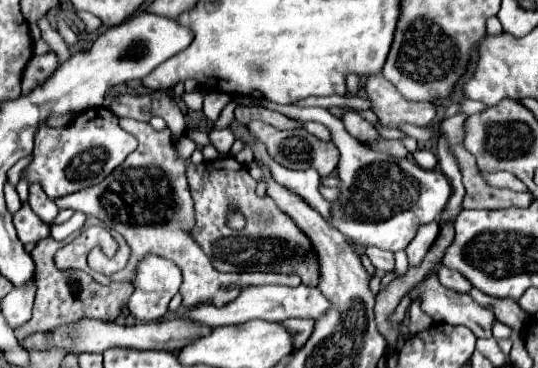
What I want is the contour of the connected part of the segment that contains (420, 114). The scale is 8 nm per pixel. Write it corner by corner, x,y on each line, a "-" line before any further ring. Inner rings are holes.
382,75
368,77
366,93
368,93
368,99
372,101
372,111
378,115
380,123
388,127
396,127
398,123
426,127
432,123
436,115
436,109
432,103
406,101
390,81
382,79

